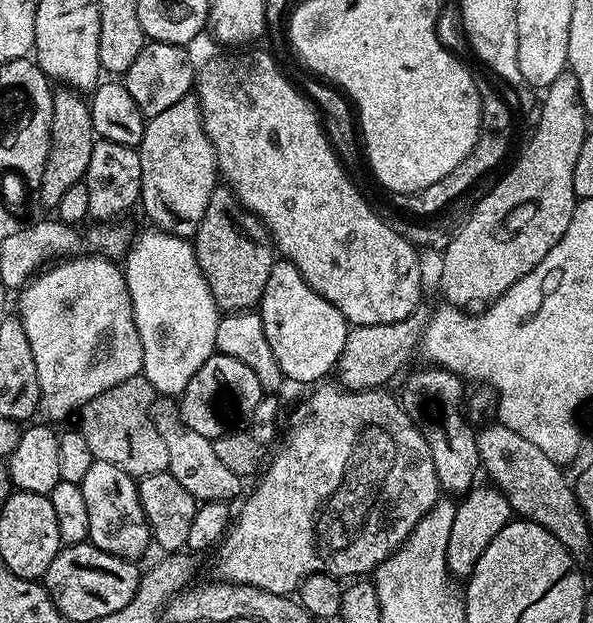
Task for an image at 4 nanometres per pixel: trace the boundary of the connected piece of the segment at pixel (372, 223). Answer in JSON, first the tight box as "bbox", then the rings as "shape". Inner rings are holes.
{"bbox":[195,49,423,327],"shape":[[[246,49],[246,54],[209,58],[202,66],[200,63],[195,74],[197,109],[201,111],[201,124],[217,157],[224,185],[226,182],[234,196],[251,213],[261,217],[262,224],[273,237],[276,253],[299,271],[313,291],[337,308],[350,327],[395,324],[411,317],[423,302],[418,247],[405,239],[400,229],[392,230],[365,203],[356,184],[345,175],[342,159],[333,149],[310,99],[281,75],[271,55],[251,49]],[[213,130],[285,130],[285,146],[281,146],[281,154],[265,154],[265,150],[273,150],[273,146],[257,146],[261,154],[253,154],[253,146],[241,146],[241,150],[229,150],[229,154],[225,154],[225,150],[221,150],[221,134],[213,134]]]}

